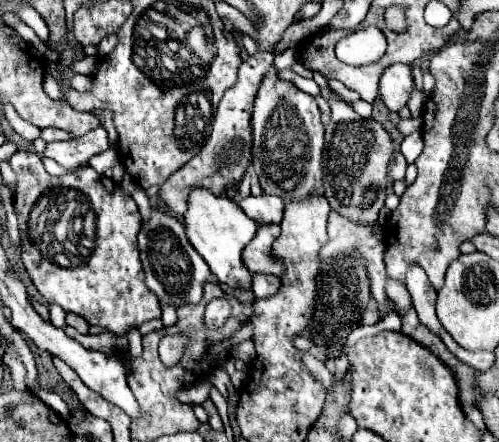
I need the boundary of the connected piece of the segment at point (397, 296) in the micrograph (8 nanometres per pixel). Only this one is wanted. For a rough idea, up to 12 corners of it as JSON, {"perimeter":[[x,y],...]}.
{"perimeter":[[387,278],[387,298],[395,312],[411,306],[409,292],[399,280]]}

